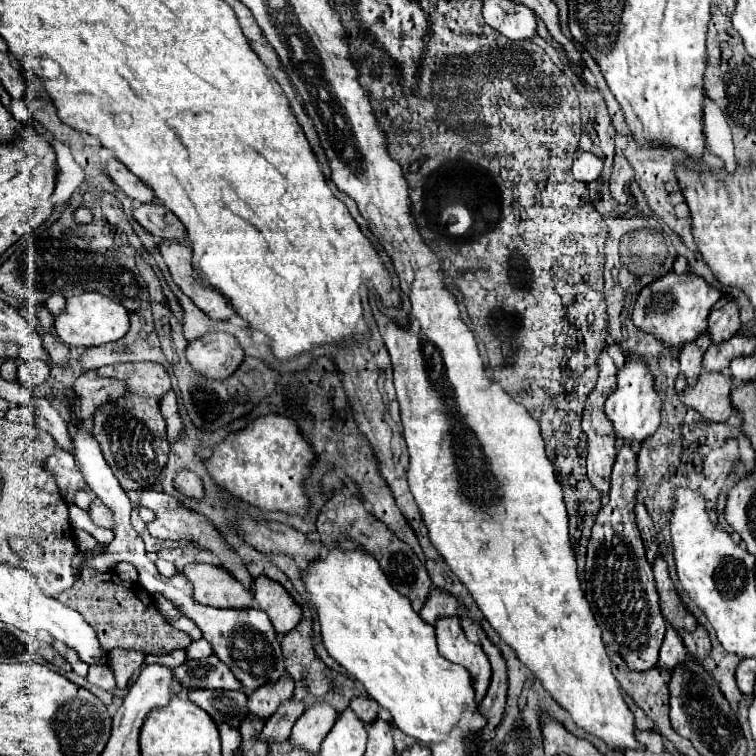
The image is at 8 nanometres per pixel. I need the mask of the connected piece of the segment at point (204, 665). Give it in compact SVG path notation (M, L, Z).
M215 654L201 658L201 660L185 660L183 666L175 668L177 680L183 684L183 692L189 688L225 688L225 690L241 690L235 676Z

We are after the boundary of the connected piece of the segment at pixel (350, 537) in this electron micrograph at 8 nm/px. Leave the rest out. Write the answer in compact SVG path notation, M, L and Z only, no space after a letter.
M335 492L333 498L329 500L327 508L323 508L317 518L317 532L319 532L319 538L325 548L363 550L363 552L371 554L379 562L385 576L389 578L391 586L411 600L415 612L421 610L423 602L427 600L427 594L433 588L425 566L403 540L395 538L395 534L383 522L379 522L371 512L367 512L365 504L357 496L345 498L343 492Z

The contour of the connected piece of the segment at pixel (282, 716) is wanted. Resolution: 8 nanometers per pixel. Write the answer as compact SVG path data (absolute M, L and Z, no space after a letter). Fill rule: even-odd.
M289 698L287 702L283 702L283 706L279 706L279 710L275 710L275 714L265 722L265 728L261 732L263 740L265 742L287 740L295 720L303 714L303 710L305 710L303 702L295 702L295 698Z

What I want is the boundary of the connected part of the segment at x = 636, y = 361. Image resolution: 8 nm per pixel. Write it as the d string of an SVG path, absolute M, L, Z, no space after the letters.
M629 354L625 358L625 366L617 372L617 388L605 402L605 414L615 426L615 436L621 440L631 442L643 442L647 436L651 436L661 422L661 398L655 390L655 380L651 378L651 372L647 370L647 364L643 356Z

